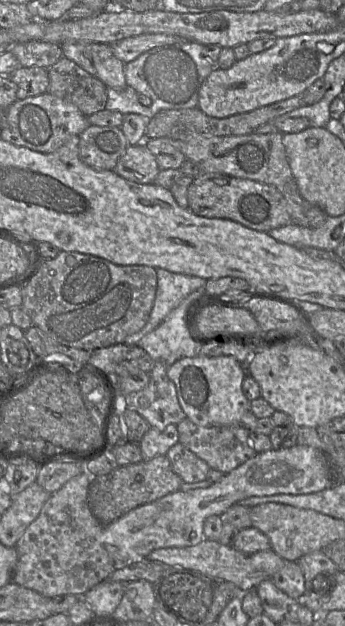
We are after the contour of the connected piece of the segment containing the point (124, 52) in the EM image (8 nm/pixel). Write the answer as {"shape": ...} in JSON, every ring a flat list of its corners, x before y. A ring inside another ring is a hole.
{"shape":[[157,33,122,39,112,44,111,47,114,56,127,64,155,47,185,42,187,41,176,35]]}

